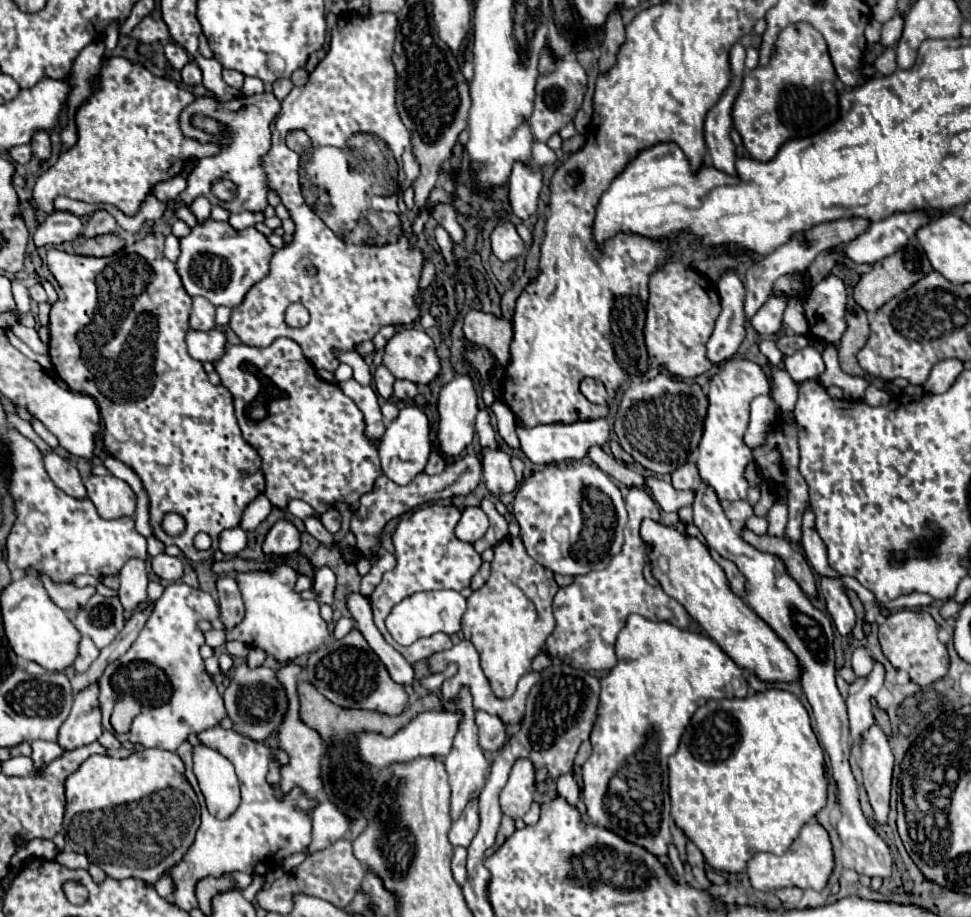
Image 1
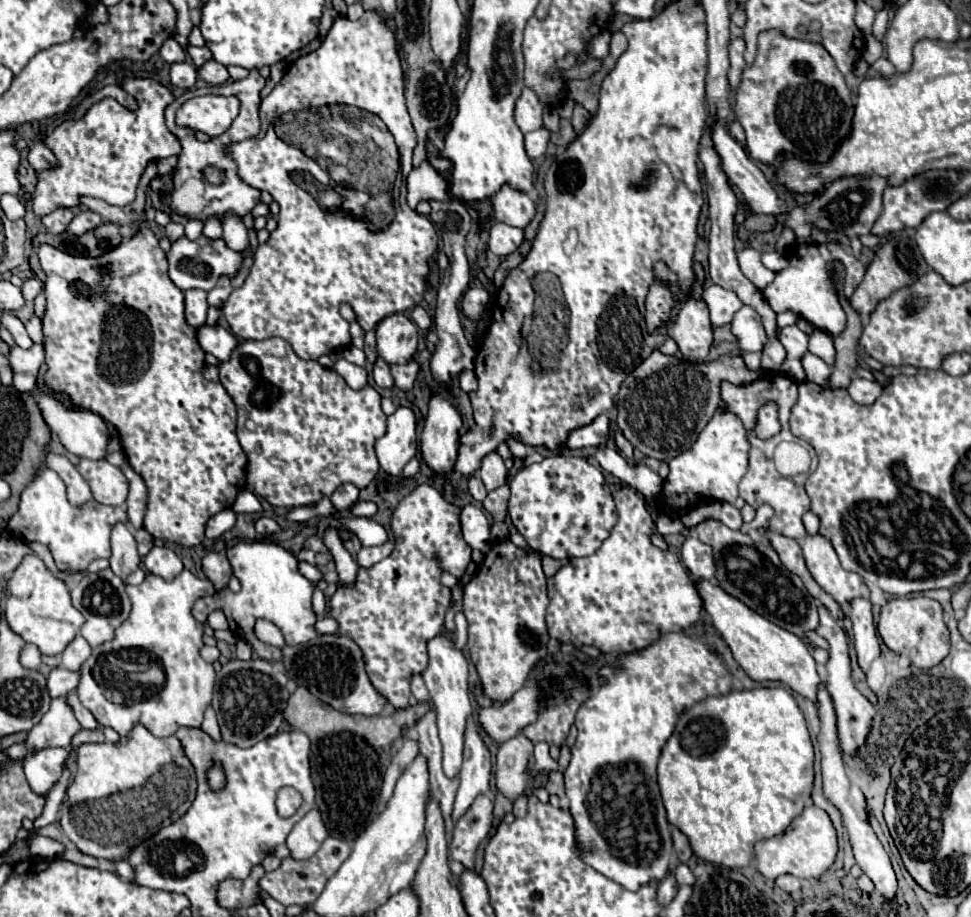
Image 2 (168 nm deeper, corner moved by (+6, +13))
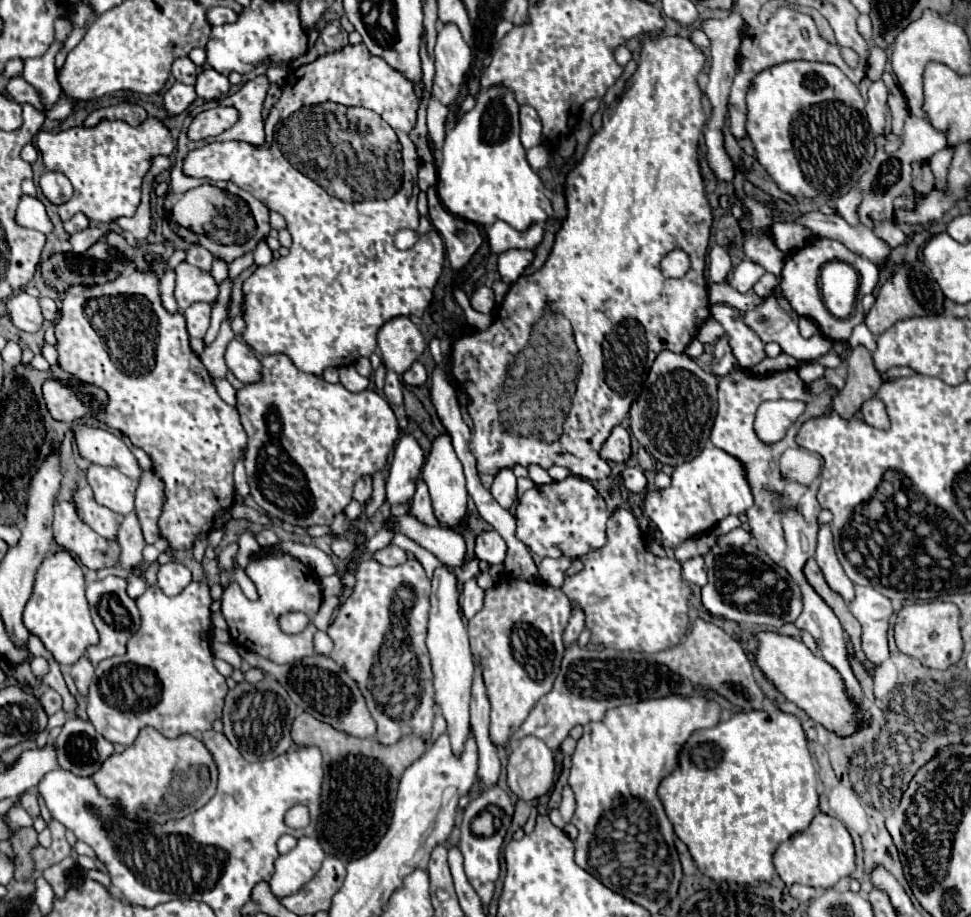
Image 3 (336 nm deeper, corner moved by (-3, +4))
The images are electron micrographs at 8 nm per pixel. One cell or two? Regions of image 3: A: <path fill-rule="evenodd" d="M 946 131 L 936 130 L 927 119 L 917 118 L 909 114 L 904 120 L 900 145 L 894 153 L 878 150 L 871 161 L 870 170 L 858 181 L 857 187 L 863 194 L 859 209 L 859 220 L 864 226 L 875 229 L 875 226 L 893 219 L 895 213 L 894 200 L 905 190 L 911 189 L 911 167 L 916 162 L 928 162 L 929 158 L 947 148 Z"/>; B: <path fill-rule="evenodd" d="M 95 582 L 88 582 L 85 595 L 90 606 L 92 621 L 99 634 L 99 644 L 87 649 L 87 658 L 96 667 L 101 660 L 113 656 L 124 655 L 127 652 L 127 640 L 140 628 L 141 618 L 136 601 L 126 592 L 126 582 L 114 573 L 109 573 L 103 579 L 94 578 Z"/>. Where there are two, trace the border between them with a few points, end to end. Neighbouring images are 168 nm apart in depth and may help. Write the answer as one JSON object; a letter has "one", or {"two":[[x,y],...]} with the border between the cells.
{"A":"one","B":"one"}

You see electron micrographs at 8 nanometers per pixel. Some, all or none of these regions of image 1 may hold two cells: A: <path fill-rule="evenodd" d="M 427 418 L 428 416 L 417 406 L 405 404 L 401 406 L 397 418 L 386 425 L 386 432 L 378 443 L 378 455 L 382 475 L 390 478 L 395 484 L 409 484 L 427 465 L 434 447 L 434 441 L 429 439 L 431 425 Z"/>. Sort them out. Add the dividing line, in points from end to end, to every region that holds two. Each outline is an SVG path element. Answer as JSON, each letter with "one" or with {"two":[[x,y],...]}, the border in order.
{"A":"one"}

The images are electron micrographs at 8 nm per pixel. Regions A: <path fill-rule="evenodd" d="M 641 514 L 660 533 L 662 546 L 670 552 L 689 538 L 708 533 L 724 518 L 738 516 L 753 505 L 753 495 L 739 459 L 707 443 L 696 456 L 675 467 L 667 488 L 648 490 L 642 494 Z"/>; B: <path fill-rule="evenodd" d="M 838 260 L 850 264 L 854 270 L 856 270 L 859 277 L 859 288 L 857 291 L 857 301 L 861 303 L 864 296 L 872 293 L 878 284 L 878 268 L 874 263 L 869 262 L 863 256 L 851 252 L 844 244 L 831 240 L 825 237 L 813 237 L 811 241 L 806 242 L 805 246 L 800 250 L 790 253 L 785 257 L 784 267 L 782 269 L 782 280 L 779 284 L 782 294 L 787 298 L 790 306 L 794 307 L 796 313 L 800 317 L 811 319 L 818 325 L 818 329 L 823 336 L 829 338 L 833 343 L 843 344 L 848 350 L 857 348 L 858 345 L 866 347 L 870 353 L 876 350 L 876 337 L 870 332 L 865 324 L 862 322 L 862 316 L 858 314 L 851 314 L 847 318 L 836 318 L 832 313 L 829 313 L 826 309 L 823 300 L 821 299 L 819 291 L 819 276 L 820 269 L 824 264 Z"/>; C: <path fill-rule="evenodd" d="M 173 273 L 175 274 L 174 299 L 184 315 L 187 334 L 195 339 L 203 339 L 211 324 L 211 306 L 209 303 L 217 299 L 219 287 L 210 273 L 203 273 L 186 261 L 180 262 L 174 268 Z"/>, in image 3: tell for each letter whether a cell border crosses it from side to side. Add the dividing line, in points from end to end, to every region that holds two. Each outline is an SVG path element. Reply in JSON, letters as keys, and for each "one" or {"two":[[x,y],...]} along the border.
{"A":"one","B":{"two":[[861,323],[858,323],[852,329],[846,345]]},"C":{"two":[[208,303],[197,301],[181,311]]}}

